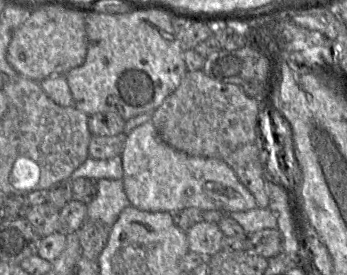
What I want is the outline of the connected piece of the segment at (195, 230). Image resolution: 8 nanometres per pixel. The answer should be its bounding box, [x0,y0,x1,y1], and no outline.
[187,221,223,258]

